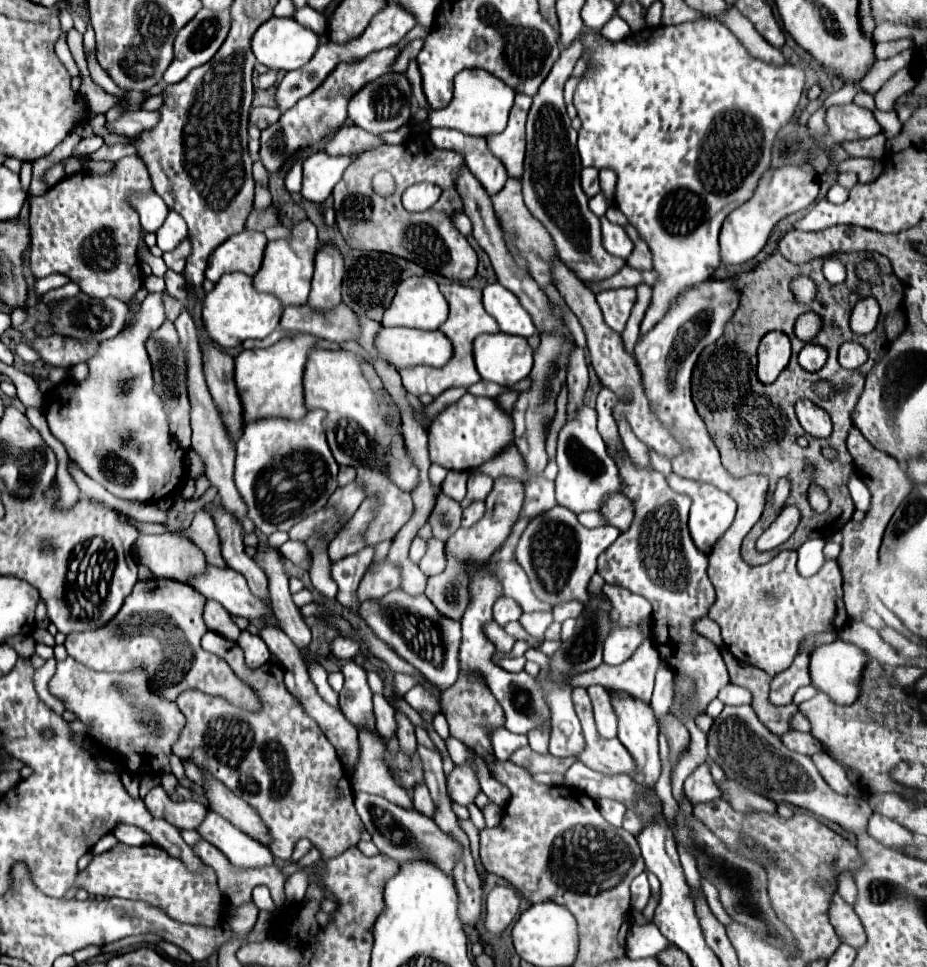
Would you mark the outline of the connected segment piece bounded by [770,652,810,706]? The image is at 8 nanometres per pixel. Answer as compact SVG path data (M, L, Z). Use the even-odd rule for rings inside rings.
M802 652L788 670L780 672L778 676L774 676L772 686L770 686L770 702L774 702L774 706L786 706L792 702L794 692L800 686L810 684L810 676L808 676L808 656L810 652Z

